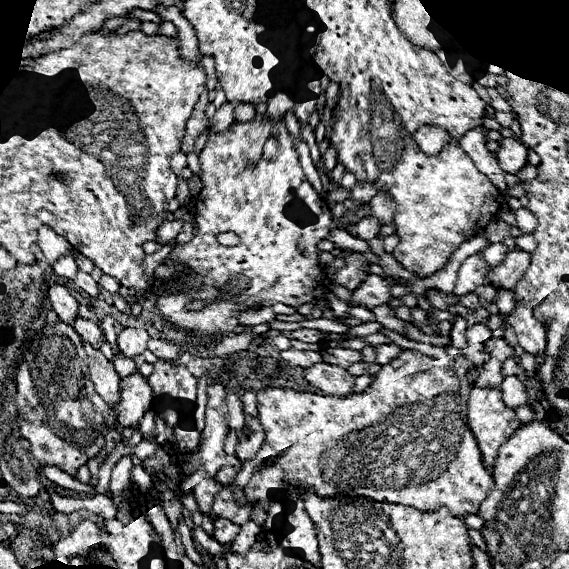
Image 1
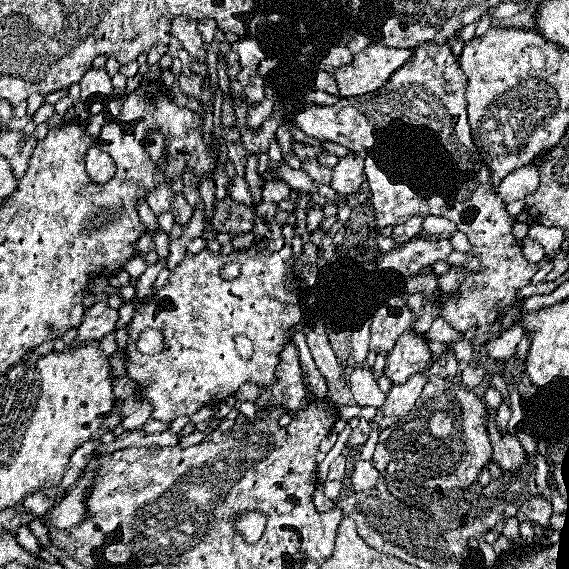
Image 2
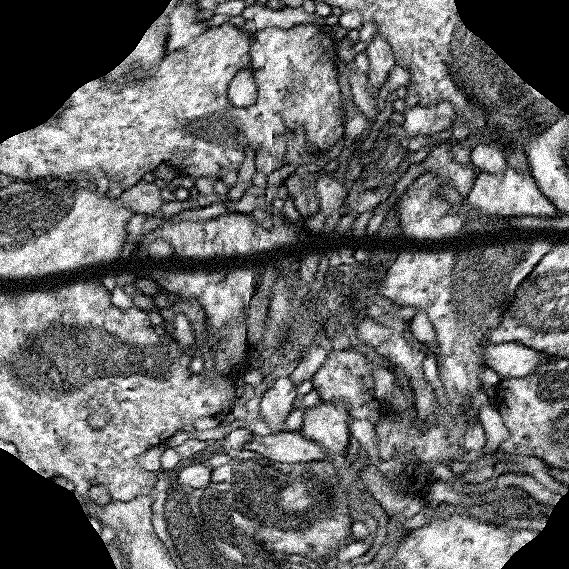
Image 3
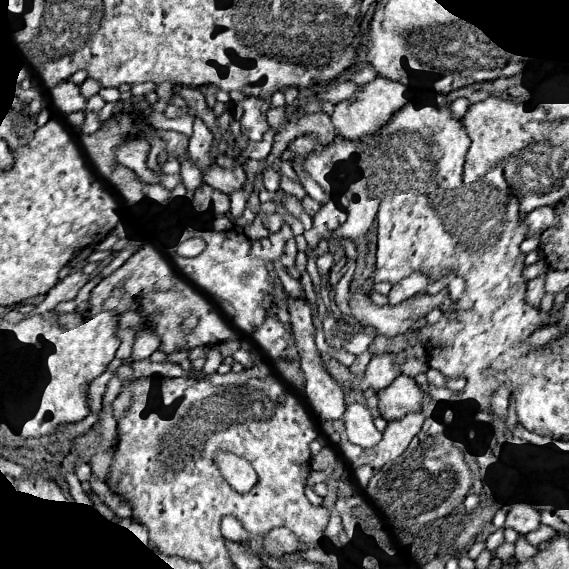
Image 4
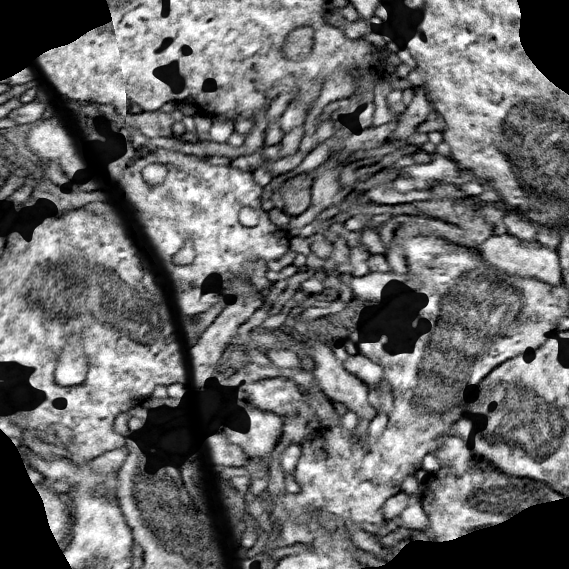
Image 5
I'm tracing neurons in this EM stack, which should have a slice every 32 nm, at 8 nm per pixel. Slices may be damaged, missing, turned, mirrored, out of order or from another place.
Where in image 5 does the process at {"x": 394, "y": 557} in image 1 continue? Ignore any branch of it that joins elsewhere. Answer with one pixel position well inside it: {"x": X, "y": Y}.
{"x": 536, "y": 410}

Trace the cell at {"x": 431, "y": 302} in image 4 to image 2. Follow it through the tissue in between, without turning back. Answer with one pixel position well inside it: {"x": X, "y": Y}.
{"x": 410, "y": 259}

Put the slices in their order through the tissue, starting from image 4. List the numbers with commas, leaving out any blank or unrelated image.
4, 5, 2, 3, 1

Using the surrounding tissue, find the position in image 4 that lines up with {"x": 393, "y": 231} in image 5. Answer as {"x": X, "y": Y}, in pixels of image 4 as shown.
{"x": 293, "y": 170}

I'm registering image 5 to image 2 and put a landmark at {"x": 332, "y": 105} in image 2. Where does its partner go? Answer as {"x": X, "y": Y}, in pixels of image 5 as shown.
{"x": 455, "y": 244}

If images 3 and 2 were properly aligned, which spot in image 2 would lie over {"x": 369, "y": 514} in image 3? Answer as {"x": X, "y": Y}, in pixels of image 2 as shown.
{"x": 487, "y": 374}

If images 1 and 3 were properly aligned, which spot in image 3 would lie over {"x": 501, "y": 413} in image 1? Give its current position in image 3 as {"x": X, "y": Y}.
{"x": 505, "y": 176}

